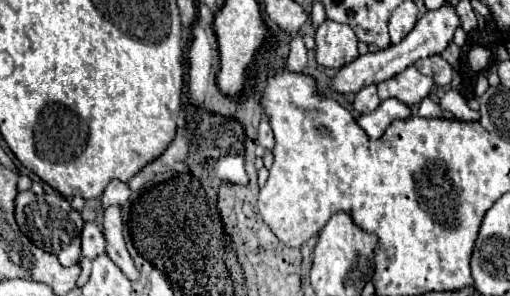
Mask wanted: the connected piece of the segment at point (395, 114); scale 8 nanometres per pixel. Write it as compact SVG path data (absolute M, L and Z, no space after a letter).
M394 98L384 100L374 112L360 116L356 122L358 126L372 138L380 138L384 134L384 130L394 122L394 120L406 120L410 116L410 108Z

